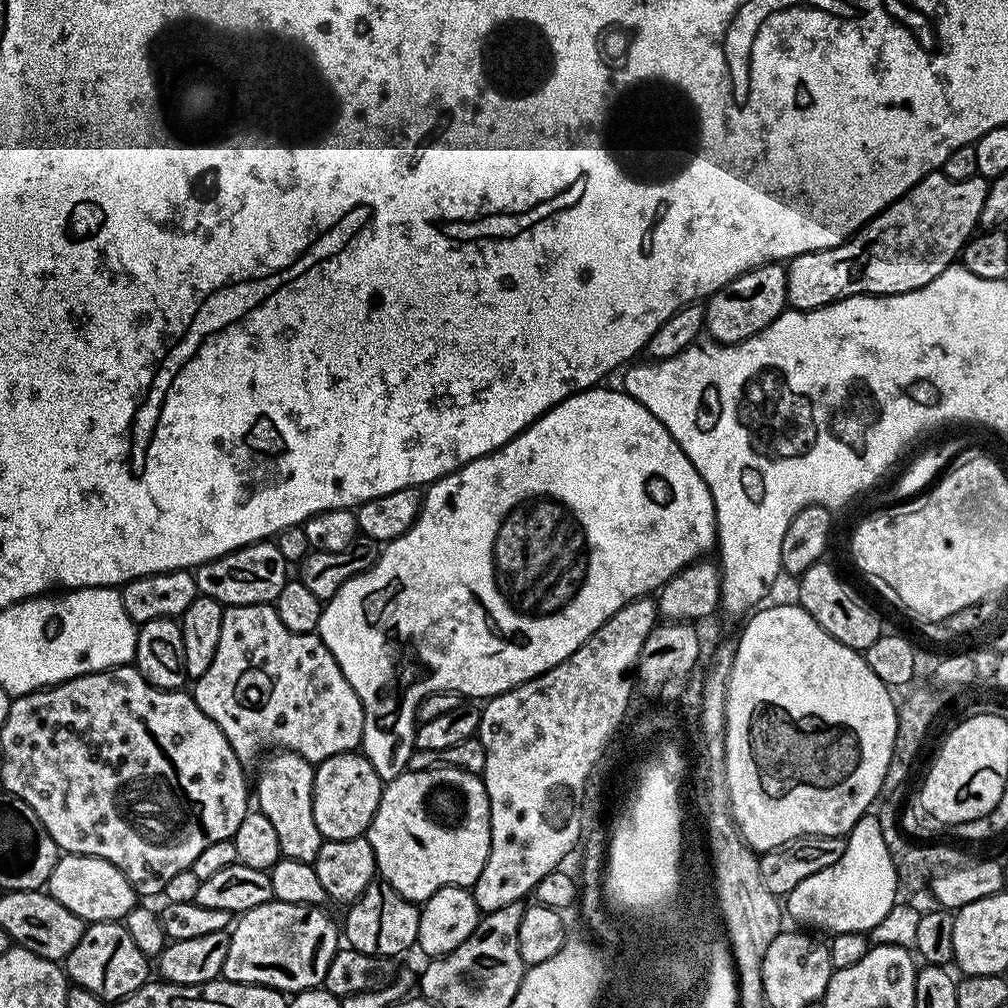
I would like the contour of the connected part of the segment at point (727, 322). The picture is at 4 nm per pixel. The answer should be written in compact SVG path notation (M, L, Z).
M783 263L763 264L731 280L704 304L704 326L717 344L737 344L761 332L785 311L788 303L788 273Z

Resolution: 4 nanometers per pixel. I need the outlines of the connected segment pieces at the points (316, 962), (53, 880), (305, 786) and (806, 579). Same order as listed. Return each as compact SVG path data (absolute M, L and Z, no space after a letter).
M273 898L243 913L228 938L230 950L226 950L223 979L275 988L285 994L321 987L326 970L330 970L330 962L342 944L337 921L335 924L324 910L314 904L291 904Z
M61 855L50 874L46 891L86 922L123 921L124 915L138 904L138 894L130 881L110 862L93 856Z
M283 750L269 755L263 764L260 781L257 784L255 781L254 784L254 800L255 803L256 800L260 803L257 804L258 810L266 818L270 818L270 823L278 833L281 857L315 865L318 850L324 845L325 838L318 830L318 822L314 822L312 805L312 783L316 777L314 766L306 758L302 758L300 753Z
M821 562L810 566L798 578L800 584L800 597L798 603L800 607L806 609L810 618L826 630L830 638L842 642L842 646L850 646L855 652L867 653L874 642L882 634L880 620L868 608L863 608L854 597L848 593L846 585L840 581L840 576L831 568L827 562Z

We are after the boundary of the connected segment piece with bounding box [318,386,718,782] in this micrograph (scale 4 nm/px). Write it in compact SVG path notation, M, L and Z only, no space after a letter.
M597 386L595 388L588 388L585 392L576 392L572 396L567 396L560 404L556 404L550 411L539 416L527 430L519 432L514 439L503 444L497 452L491 452L488 456L478 458L474 462L462 466L456 472L446 474L440 480L436 480L433 484L427 485L420 502L420 513L416 516L416 521L412 523L407 534L399 536L397 540L387 541L387 543L383 545L384 553L382 553L381 556L379 553L379 555L375 557L372 567L367 568L362 574L358 574L354 578L347 580L334 594L334 598L330 598L323 605L320 614L318 635L323 644L330 650L330 654L338 662L342 674L346 674L346 682L350 682L350 686L354 686L354 694L358 694L358 698L362 702L362 706L364 707L364 733L360 739L362 755L372 763L374 770L380 775L381 781L387 782L398 778L400 773L409 767L408 759L412 756L412 743L415 745L418 740L416 707L419 706L427 696L435 692L455 692L456 695L461 698L467 698L467 696L484 696L483 698L491 698L493 696L500 696L503 692L508 692L528 680L533 680L535 676L540 676L542 673L548 672L554 666L558 666L562 663L566 658L570 658L570 654L574 654L574 650L578 650L586 643L611 616L618 614L618 610L622 610L622 606L626 606L631 600L638 600L655 593L657 590L663 588L667 580L673 580L687 564L697 563L701 558L704 558L700 556L706 555L711 548L713 551L713 549L717 547L718 537L716 535L714 498L710 494L710 490L706 486L702 474L698 474L698 470L694 470L694 466L690 462L690 458L686 458L682 446L678 446L678 442L674 442L670 430L666 426L662 426L662 422L658 422L658 418L654 418L654 414L650 414L650 410L646 410L646 406L642 406L642 402L638 402L623 390L611 392L610 389L604 387L605 386Z

